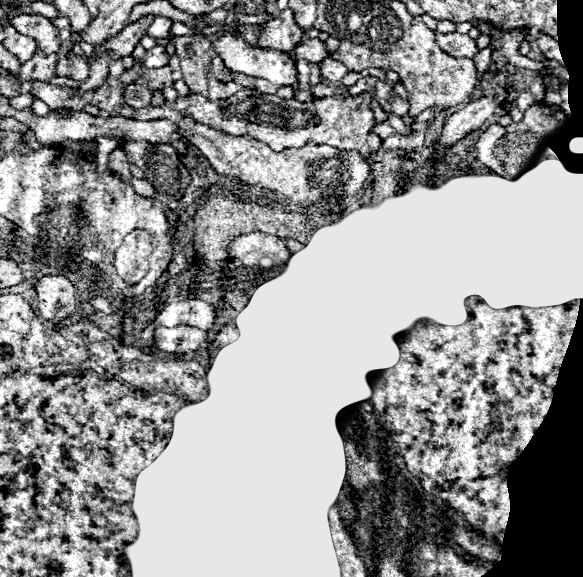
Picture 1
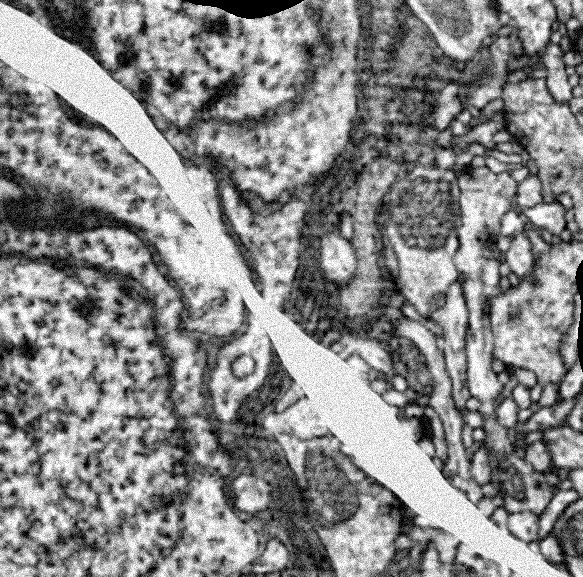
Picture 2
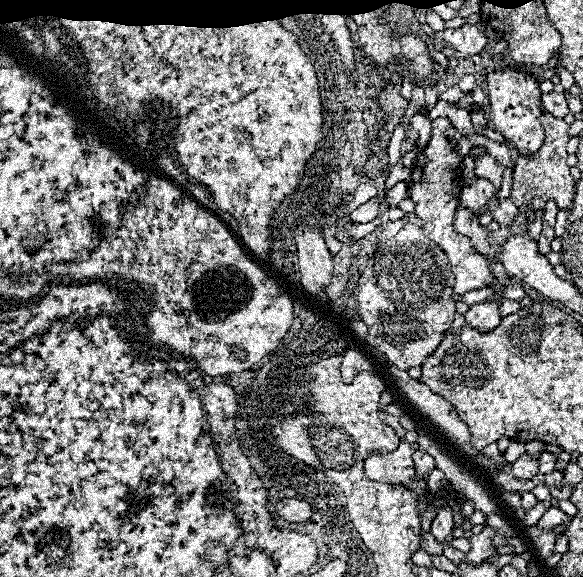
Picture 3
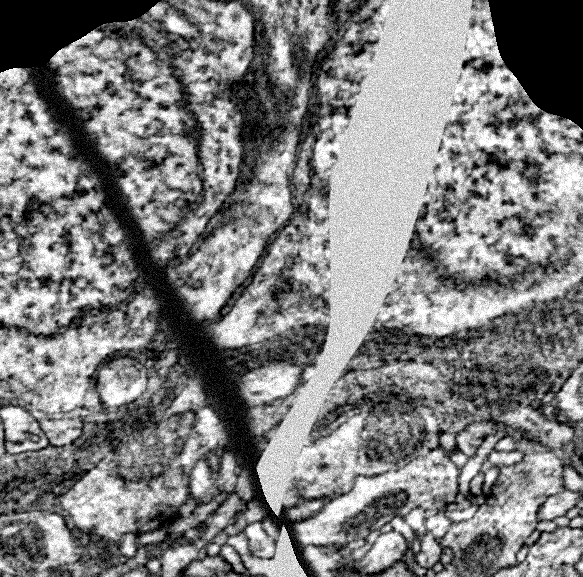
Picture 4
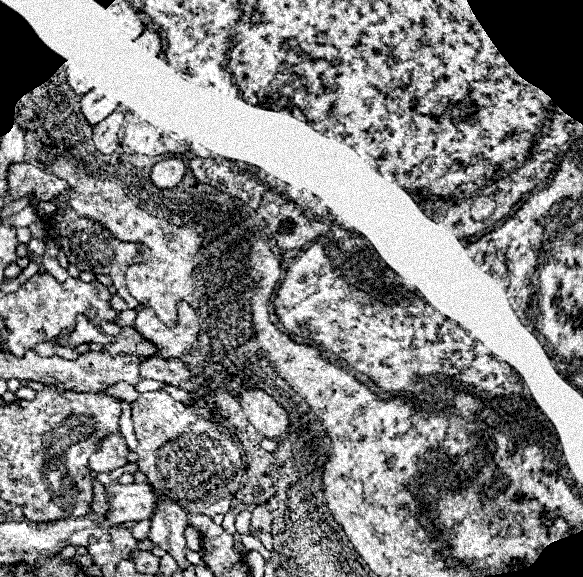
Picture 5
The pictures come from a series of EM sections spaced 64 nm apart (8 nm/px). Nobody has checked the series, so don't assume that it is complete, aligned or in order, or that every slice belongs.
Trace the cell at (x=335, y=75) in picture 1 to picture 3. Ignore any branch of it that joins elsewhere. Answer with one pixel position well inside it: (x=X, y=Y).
(x=505, y=212)

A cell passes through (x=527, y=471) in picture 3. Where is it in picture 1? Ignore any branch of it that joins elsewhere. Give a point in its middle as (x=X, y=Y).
(x=157, y=56)

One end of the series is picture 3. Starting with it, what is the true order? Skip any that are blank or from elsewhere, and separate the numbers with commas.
3, 5, 2, 4, 1

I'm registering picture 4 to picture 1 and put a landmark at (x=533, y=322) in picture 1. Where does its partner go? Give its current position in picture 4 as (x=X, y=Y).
(x=560, y=188)

